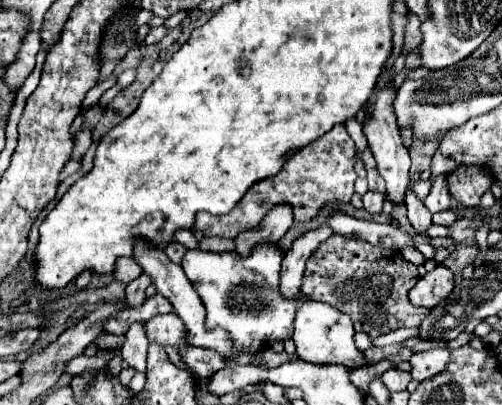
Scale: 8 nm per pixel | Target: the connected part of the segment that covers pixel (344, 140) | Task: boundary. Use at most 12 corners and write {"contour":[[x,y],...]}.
{"contour":[[332,127],[280,173],[254,183],[228,215],[198,213],[194,231],[230,237],[276,203],[310,221],[350,203],[354,141]]}

